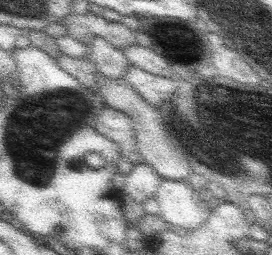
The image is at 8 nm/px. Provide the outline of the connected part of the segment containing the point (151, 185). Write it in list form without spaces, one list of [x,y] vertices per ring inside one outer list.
[[[141,162],[141,164],[135,164],[133,170],[127,174],[125,186],[121,188],[121,192],[125,192],[131,200],[139,204],[145,204],[147,200],[155,198],[159,182],[161,178],[157,176],[157,172],[147,162]]]

